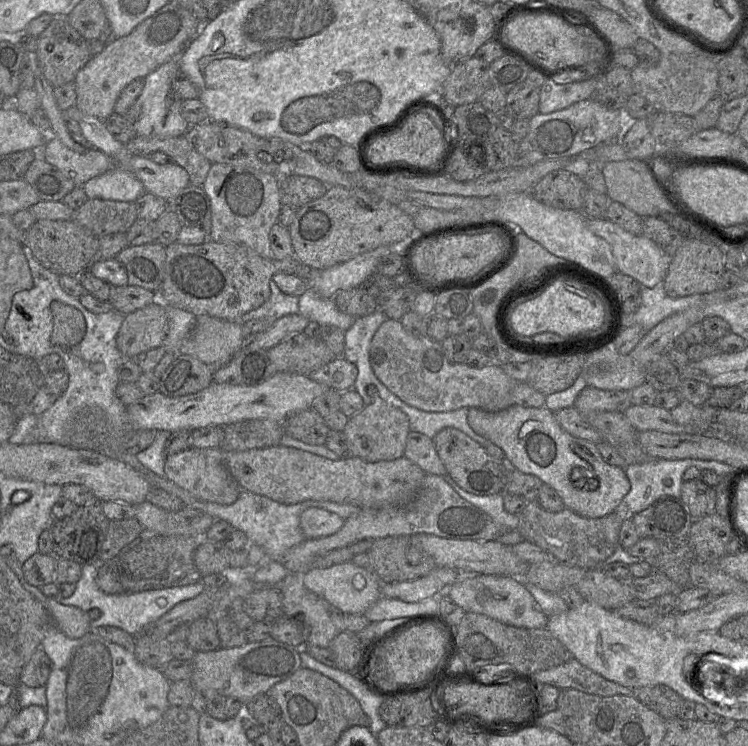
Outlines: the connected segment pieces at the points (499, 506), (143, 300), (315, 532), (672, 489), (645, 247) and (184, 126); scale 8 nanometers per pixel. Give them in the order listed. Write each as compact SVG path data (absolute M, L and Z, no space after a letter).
M446 474L443 478L461 498L483 510L494 521L508 528L518 530L519 515L510 514L505 510L503 493L488 496L478 496L465 491L463 488L457 485L448 474Z
M111 286L108 301L117 312L126 315L157 300L157 294L140 286Z
M309 508L300 517L300 525L306 540L327 537L338 532L345 520L338 514L322 508Z
M648 459L647 461L625 467L625 473L630 481L631 488L629 493L624 497L622 503L628 508L631 517L634 514L645 510L661 497L680 498L681 486L684 482L683 474L692 466L700 470L713 470L720 475L726 475L732 470L732 467L726 463L700 459Z
M586 218L586 225L594 234L608 242L618 272L632 277L642 287L651 288L663 281L668 268L668 257L651 239L643 234L628 232L606 218Z
M179 55L147 75L142 93L125 116L133 123L139 136L177 137L185 135L191 126L182 116L181 99L172 90L172 80L179 70Z

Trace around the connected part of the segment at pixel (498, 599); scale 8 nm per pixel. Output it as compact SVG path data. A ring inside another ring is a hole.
M471 575L459 578L445 593L465 612L486 615L519 628L546 628L548 616L539 608L532 594L513 577Z

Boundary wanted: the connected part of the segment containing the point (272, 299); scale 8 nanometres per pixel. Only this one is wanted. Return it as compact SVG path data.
M272 280L269 286L271 290L269 299L239 319L245 337L268 329L285 315L299 313L297 296L282 292Z

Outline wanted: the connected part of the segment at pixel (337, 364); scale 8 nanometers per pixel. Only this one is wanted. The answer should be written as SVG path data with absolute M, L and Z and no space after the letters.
M336 356L331 362L312 372L309 377L326 388L344 392L353 388L358 370L356 366Z

